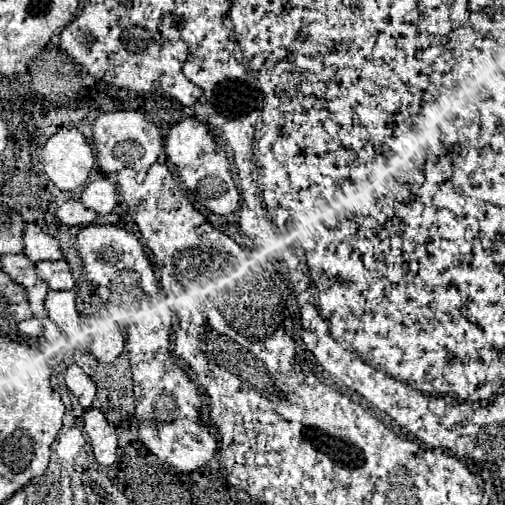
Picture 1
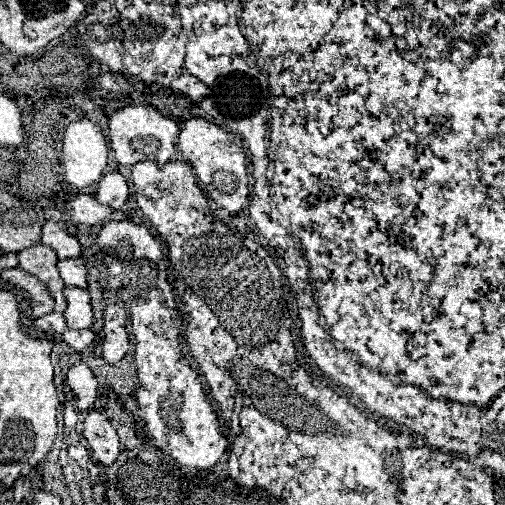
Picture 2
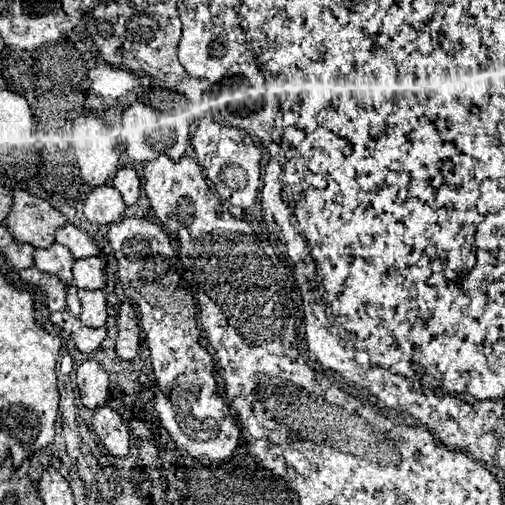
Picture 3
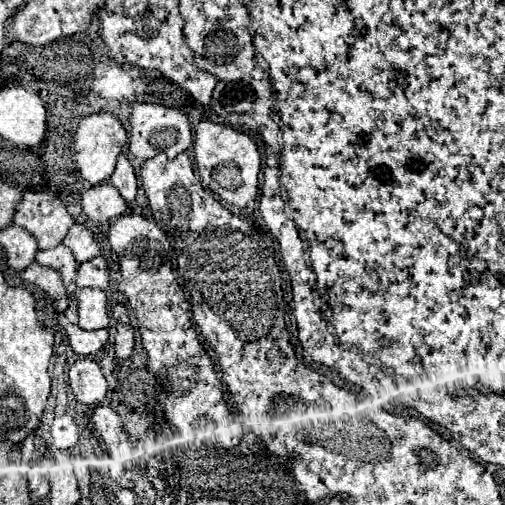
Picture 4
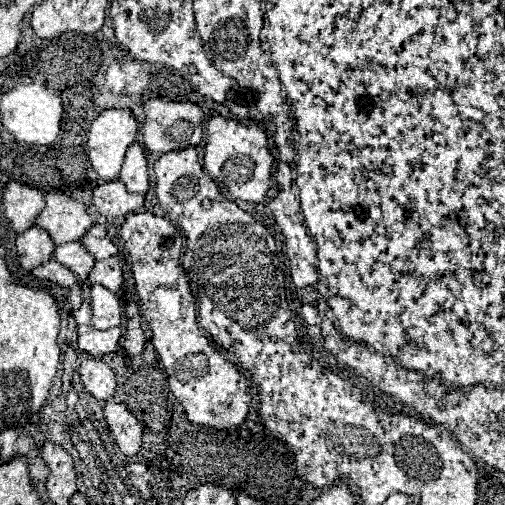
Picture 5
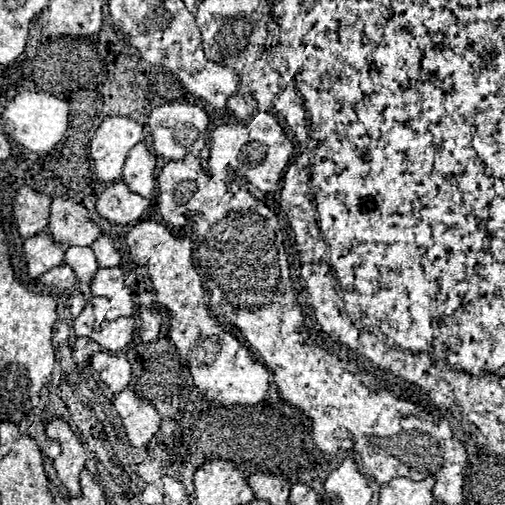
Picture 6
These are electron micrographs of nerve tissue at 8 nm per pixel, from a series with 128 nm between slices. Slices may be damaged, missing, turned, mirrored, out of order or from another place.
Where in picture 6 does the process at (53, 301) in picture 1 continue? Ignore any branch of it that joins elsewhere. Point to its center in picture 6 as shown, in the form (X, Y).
(120, 304)

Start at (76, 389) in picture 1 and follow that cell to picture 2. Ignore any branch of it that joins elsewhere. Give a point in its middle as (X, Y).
(82, 382)

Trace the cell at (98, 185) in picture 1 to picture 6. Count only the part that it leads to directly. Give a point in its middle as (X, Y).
(140, 164)

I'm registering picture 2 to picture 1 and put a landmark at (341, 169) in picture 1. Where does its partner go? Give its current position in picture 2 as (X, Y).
(346, 166)

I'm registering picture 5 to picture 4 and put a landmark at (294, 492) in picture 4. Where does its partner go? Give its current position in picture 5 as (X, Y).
(290, 493)

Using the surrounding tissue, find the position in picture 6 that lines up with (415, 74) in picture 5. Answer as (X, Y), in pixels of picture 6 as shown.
(421, 66)

